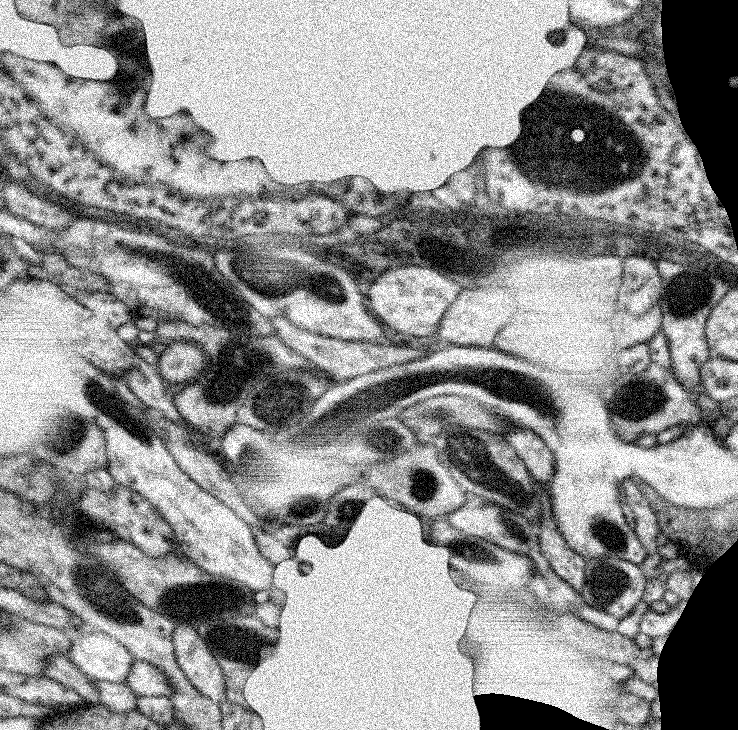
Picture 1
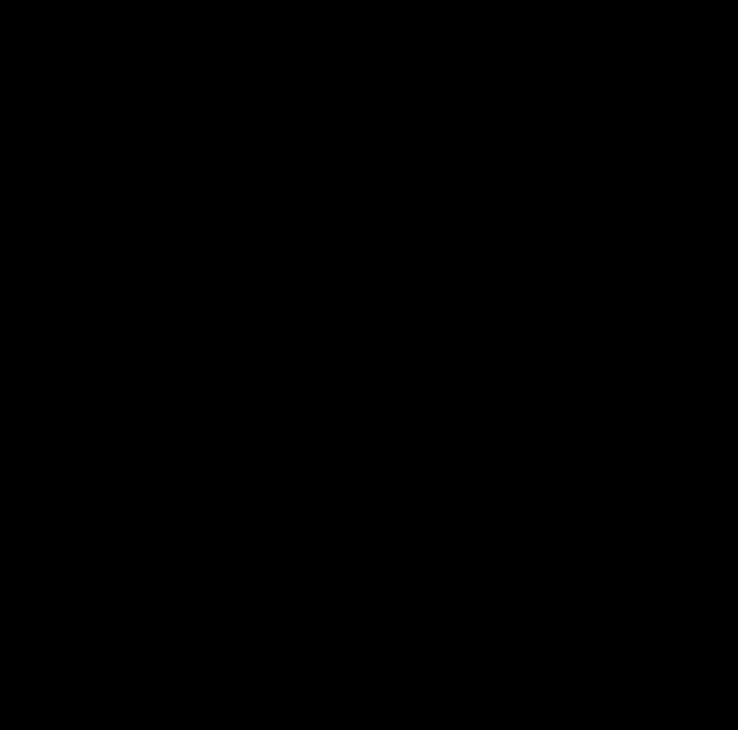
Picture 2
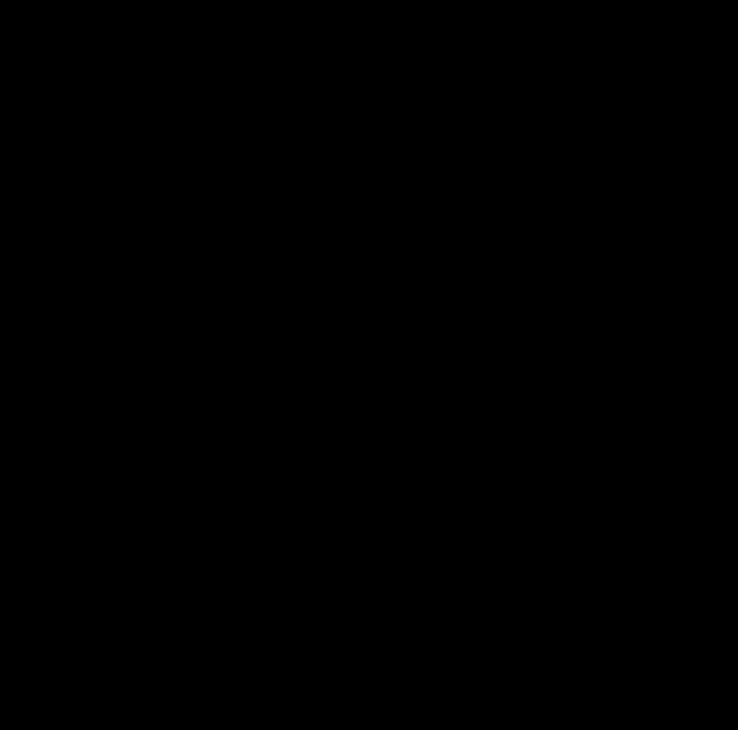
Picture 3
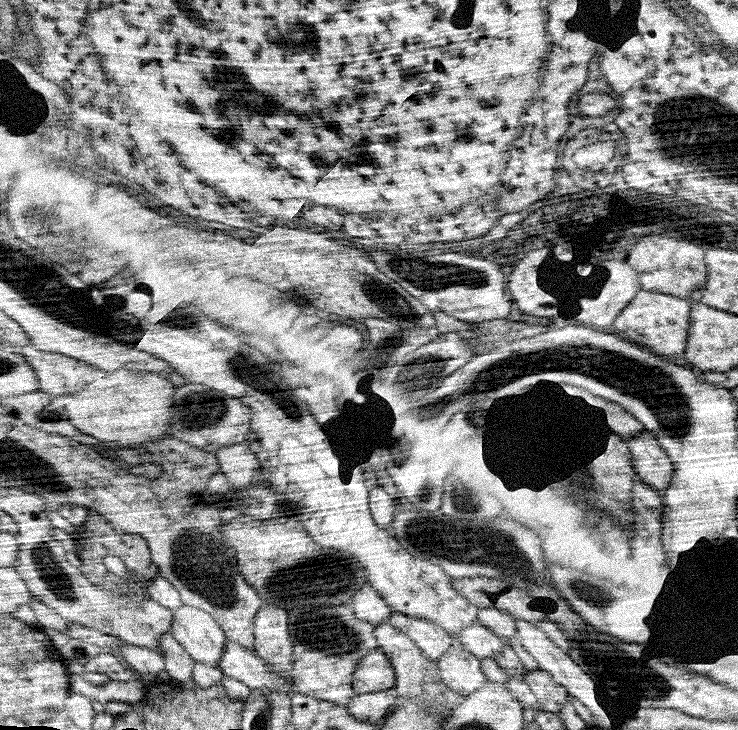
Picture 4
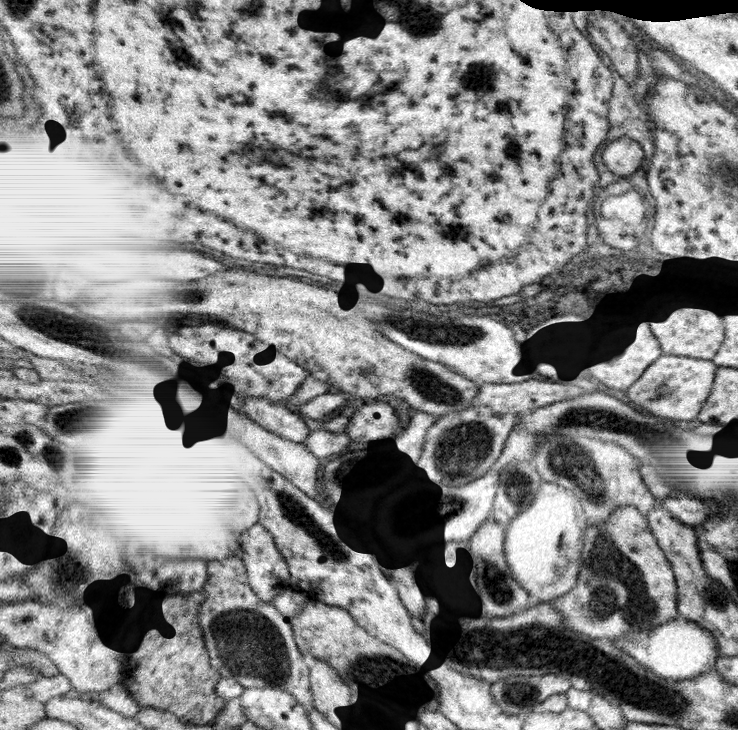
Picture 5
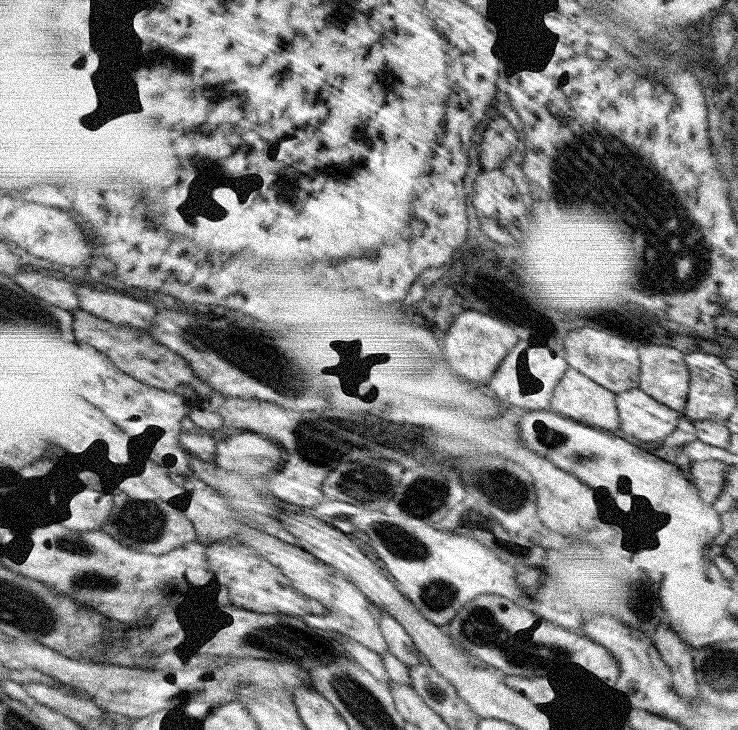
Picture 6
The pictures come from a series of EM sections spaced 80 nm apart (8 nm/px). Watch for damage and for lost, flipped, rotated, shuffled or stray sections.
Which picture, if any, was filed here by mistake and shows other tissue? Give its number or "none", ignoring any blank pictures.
none

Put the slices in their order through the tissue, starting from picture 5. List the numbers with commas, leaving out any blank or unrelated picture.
5, 4, 1, 6

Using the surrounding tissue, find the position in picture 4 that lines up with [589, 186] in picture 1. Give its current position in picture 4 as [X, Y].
[723, 184]

